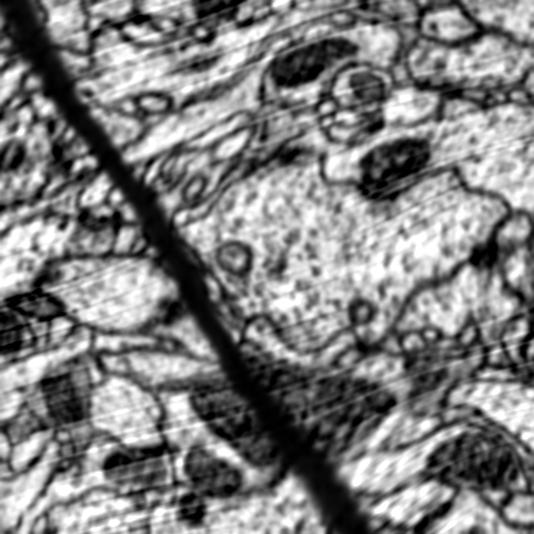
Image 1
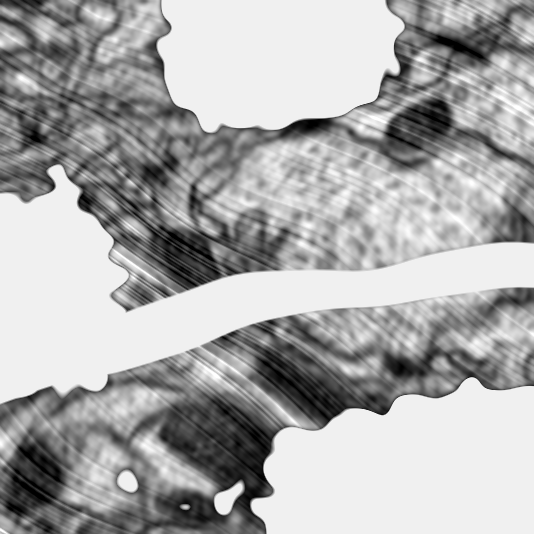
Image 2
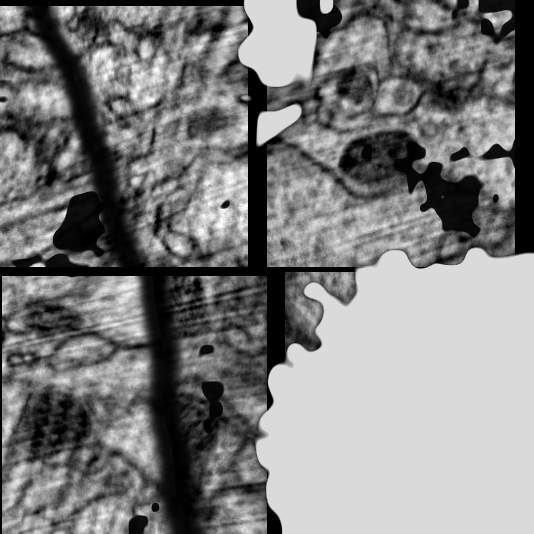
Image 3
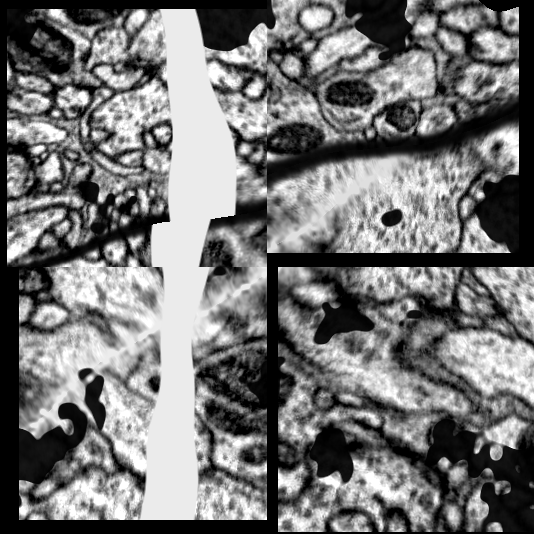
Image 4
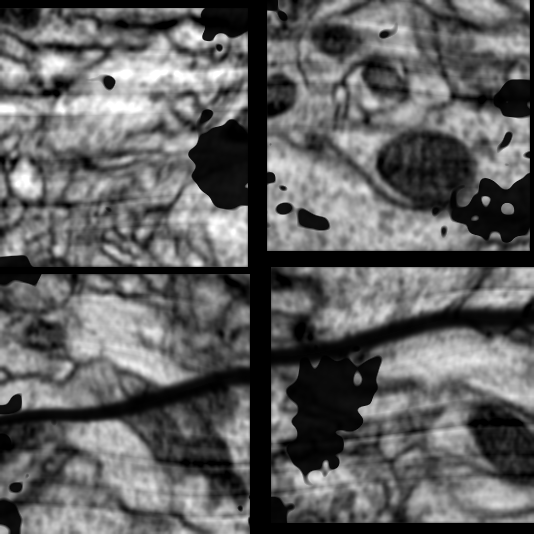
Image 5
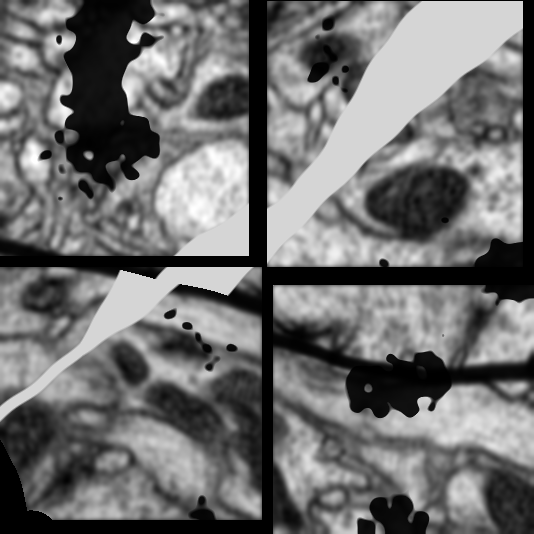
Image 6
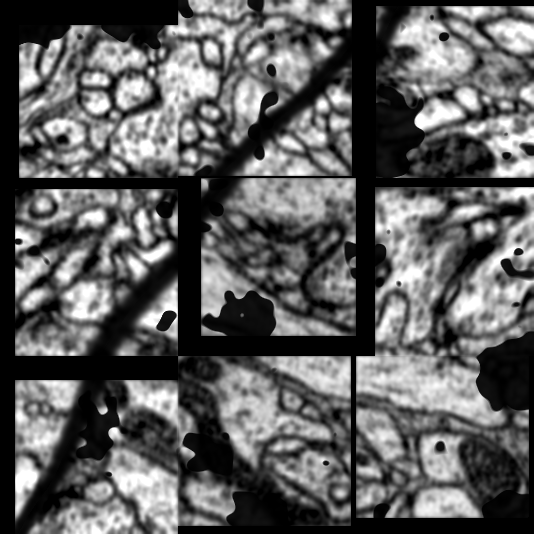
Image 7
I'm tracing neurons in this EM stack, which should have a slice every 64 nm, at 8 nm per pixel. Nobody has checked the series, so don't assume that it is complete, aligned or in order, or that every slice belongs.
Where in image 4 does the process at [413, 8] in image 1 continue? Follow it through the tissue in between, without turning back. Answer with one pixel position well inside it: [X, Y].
[454, 43]

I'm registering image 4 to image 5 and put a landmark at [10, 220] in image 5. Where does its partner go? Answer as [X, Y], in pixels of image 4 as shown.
[32, 205]

